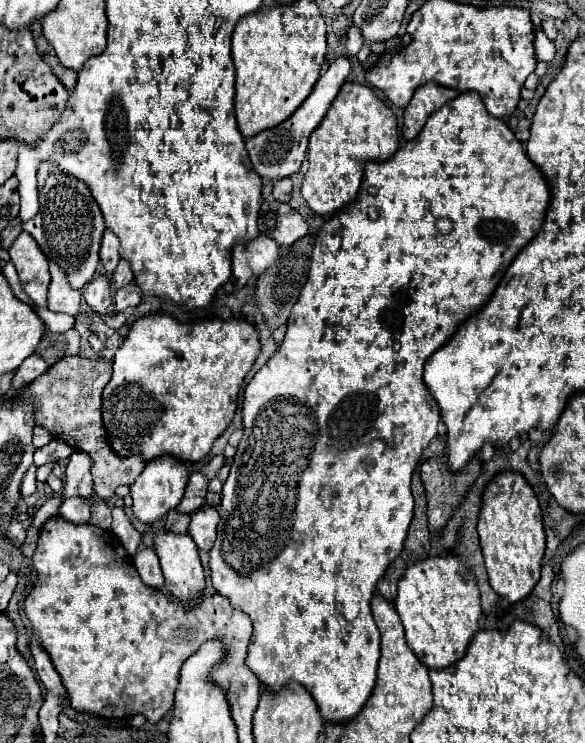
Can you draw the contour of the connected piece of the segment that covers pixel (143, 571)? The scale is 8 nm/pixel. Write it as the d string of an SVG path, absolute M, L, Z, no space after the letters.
M143 549L137 555L133 555L133 565L139 571L141 579L149 587L163 587L163 571L157 559L157 553L153 549Z

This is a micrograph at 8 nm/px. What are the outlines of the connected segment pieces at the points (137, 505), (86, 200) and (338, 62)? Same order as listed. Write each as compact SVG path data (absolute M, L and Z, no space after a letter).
M159 457L159 461L149 461L143 469L143 473L135 479L131 485L131 497L133 497L133 515L141 523L155 523L163 515L167 515L171 509L179 505L183 499L183 491L189 479L189 471L185 463L175 461L173 457Z
M61 171L49 175L39 193L39 203L39 213L31 221L23 223L23 231L27 231L39 243L49 261L55 261L59 267L63 267L69 285L81 291L95 277L99 265L99 245L105 231L101 209L83 181L67 177Z
M335 59L335 61L331 61L329 69L315 83L311 95L301 103L301 107L287 121L283 121L283 127L273 127L273 129L261 131L259 135L255 135L251 139L245 139L245 147L249 151L249 159L251 159L255 171L261 177L283 179L283 177L289 177L289 175L293 175L293 173L297 173L301 169L301 163L303 163L303 157L305 157L305 151L307 151L309 135L317 129L317 125L325 117L329 105L337 97L337 93L343 87L343 83L347 81L349 73L351 73L351 59Z

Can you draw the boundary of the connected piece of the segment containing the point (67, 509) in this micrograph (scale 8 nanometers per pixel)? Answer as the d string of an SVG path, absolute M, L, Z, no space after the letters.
M71 497L61 503L59 515L71 523L89 523L89 505L79 497Z

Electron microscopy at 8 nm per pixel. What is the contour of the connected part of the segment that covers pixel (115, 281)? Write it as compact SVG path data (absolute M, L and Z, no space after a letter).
M121 259L119 267L115 269L115 273L111 277L111 285L113 285L113 289L121 289L123 285L129 285L131 281L133 281L133 271L131 271L129 263L125 259Z

